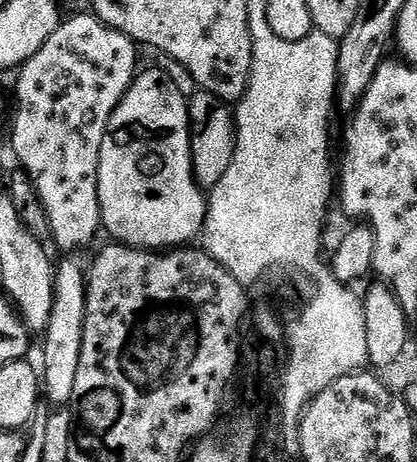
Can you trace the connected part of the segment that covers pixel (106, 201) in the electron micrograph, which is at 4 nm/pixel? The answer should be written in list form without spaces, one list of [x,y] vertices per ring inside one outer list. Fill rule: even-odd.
[[[157,69],[139,70],[108,121],[100,149],[98,196],[102,227],[113,242],[137,247],[139,251],[161,252],[163,249],[185,248],[201,236],[202,226],[206,224],[208,199],[194,179],[194,166],[190,160],[190,124],[188,96],[176,89],[168,73]]]

